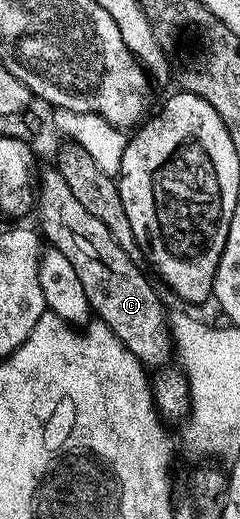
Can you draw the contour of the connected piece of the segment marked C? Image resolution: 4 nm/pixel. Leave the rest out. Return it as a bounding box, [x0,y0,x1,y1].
[34,168,174,367]

